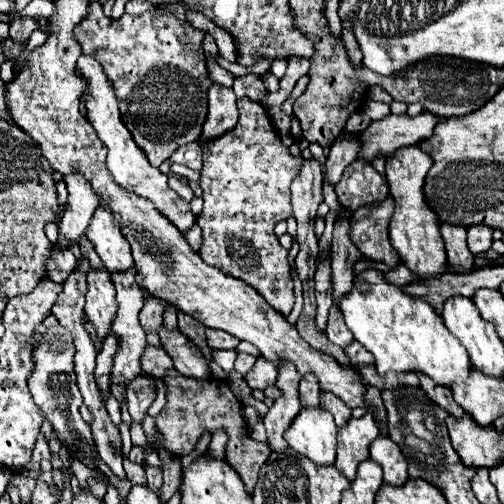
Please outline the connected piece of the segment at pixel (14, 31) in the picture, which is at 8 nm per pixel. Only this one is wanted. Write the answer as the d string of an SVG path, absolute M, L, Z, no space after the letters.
M19 17L9 24L9 36L16 42L28 40L30 32L39 28L39 25L30 17Z

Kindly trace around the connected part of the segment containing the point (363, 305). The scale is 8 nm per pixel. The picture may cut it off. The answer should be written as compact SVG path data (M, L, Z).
M368 268L356 276L356 284L342 300L340 312L354 340L374 354L380 376L386 376L386 372L422 372L436 384L450 386L464 382L470 374L472 364L466 348L444 328L434 308L422 298L412 298L388 284L376 268Z

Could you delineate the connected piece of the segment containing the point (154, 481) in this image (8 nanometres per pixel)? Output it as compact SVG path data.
M146 466L146 476L148 476L148 488L160 496L160 486L162 486L162 472L158 468L152 468L152 466Z

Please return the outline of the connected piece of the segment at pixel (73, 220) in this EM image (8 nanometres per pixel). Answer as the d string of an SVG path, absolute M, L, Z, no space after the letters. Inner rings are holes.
M66 176L64 180L68 186L68 202L66 212L58 224L58 246L70 248L84 236L90 218L98 208L98 200L92 188L88 188L88 184L80 180L80 176Z

